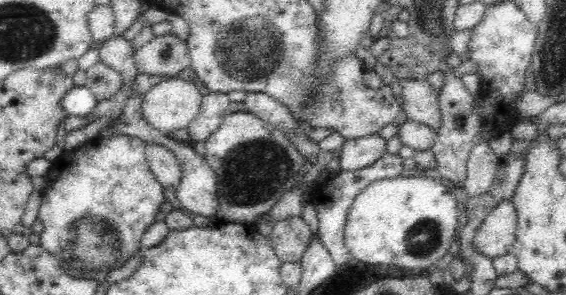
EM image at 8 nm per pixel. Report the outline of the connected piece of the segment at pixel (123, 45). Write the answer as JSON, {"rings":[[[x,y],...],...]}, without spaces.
{"rings":[[[112,35],[98,49],[100,54],[99,61],[108,64],[118,73],[121,73],[123,83],[130,85],[134,81],[136,73],[139,73],[133,60],[135,51],[132,42],[123,36],[114,37]]]}

